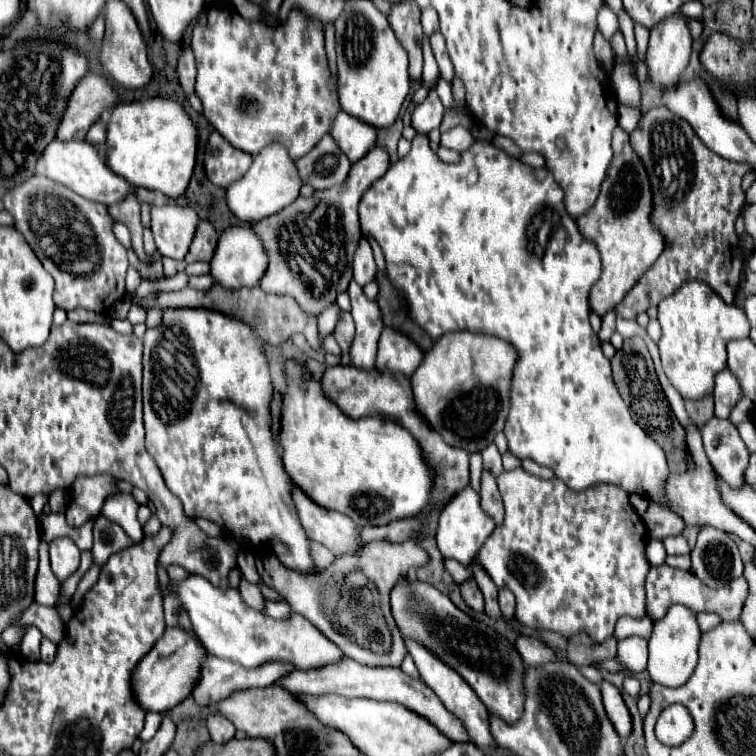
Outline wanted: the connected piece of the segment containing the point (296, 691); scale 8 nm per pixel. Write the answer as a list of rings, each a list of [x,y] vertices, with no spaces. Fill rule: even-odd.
[[[345,657],[343,661],[321,667],[321,669],[311,669],[311,671],[293,669],[285,677],[281,677],[277,681],[277,685],[283,687],[285,691],[289,691],[291,695],[315,695],[317,697],[317,695],[333,693],[333,695],[341,695],[341,697],[367,697],[367,699],[379,699],[379,701],[395,701],[395,703],[405,705],[407,709],[427,717],[433,725],[437,725],[453,741],[457,741],[457,743],[469,741],[469,737],[465,737],[463,725],[459,725],[459,719],[455,719],[445,709],[445,705],[439,701],[439,697],[423,681],[415,681],[415,679],[407,677],[397,667],[367,667],[367,665],[361,665],[361,663]]]

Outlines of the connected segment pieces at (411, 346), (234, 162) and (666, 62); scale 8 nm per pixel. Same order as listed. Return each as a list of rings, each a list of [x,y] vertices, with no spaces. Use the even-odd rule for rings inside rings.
[[[383,329],[379,339],[375,369],[411,377],[411,373],[419,367],[421,357],[423,357],[423,351],[415,343],[411,343],[409,337],[393,329]]]
[[[217,131],[211,133],[205,147],[205,173],[217,187],[229,187],[229,183],[239,181],[251,167],[253,155],[235,149]]]
[[[681,13],[671,15],[651,29],[645,63],[649,67],[649,81],[655,87],[673,87],[689,63],[691,33]]]

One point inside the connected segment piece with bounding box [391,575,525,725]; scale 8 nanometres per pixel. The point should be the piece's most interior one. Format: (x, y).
(489, 662)

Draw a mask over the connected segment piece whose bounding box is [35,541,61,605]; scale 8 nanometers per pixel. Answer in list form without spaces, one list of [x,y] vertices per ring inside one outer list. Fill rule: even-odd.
[[[47,543],[39,547],[39,569],[35,577],[35,603],[39,605],[55,605],[59,595],[59,579],[51,573],[51,567],[47,565]]]

